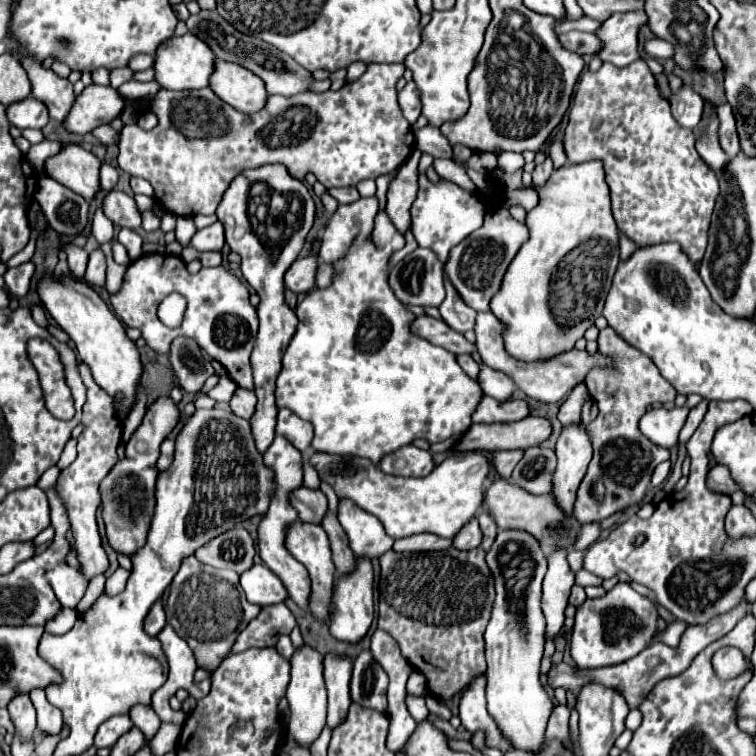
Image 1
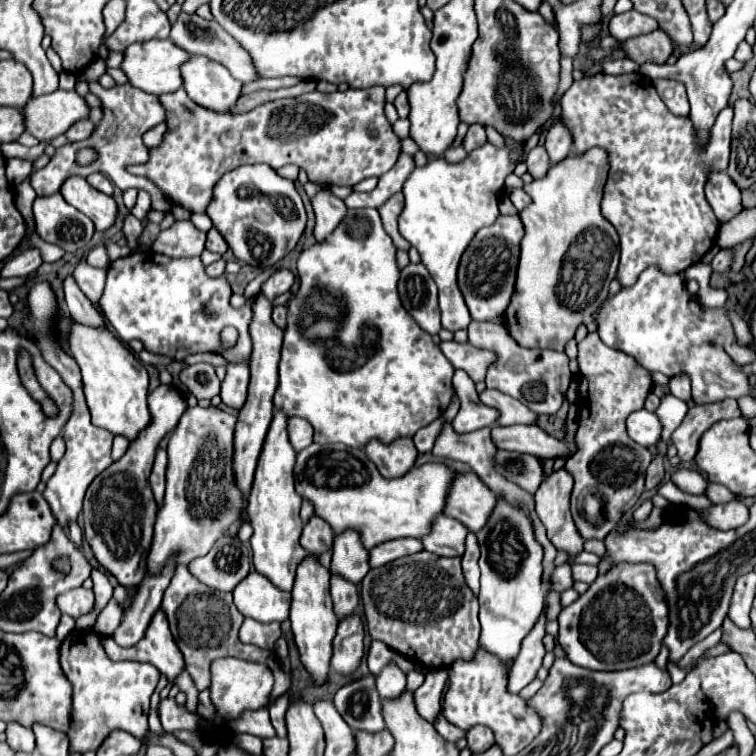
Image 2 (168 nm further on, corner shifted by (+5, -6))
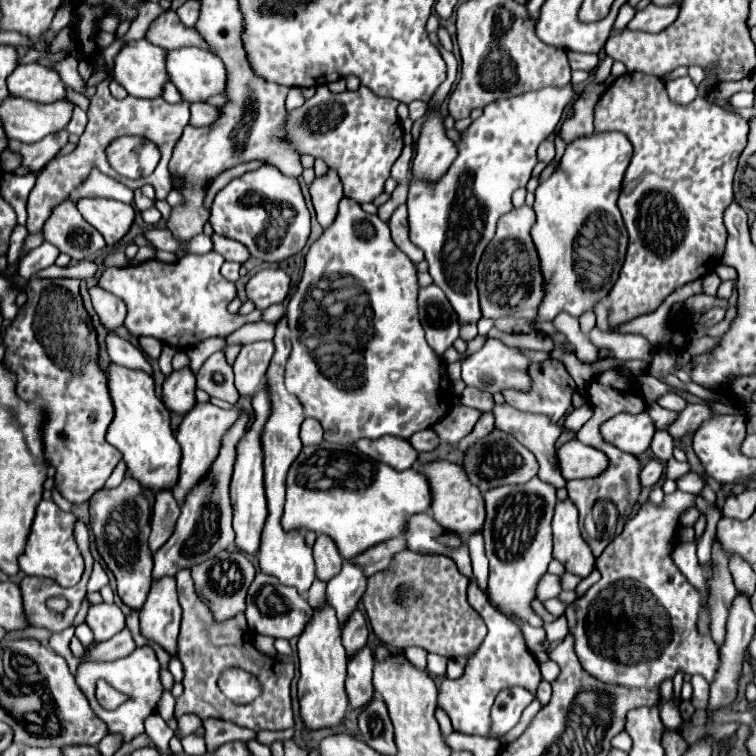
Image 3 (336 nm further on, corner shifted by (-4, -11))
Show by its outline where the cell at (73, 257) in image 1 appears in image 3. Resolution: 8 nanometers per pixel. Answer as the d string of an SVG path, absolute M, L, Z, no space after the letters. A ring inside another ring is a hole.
M110 334L106 338L106 346L108 346L108 354L110 354L110 360L118 366L124 366L124 368L130 368L130 370L142 370L146 374L152 376L152 366L150 362L146 360L146 356L142 354L140 348L132 346L130 342L126 342L124 338L120 338L118 334Z

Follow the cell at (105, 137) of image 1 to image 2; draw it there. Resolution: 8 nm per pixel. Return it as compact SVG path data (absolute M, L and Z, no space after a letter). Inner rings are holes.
M85 119L81 123L75 123L65 135L69 137L69 141L83 141L83 139L89 139L93 135L93 131L95 131L93 123L89 119Z

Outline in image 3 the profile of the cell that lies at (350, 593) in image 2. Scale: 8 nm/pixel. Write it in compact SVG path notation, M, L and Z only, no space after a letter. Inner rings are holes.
M356 610L354 616L346 622L346 628L342 628L342 644L346 648L348 658L352 658L356 652L360 652L368 642L368 626L364 616Z

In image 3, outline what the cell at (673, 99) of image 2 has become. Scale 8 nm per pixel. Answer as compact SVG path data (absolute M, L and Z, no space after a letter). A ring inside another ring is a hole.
M690 76L666 82L666 90L668 90L668 96L678 104L690 104L698 96L698 88L690 80Z

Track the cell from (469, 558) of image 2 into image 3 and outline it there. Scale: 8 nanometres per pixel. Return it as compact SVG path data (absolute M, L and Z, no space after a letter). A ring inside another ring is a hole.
M476 580L468 586L468 600L478 610L482 620L488 624L488 634L482 642L482 646L474 652L474 656L468 658L464 676L458 680L444 680L438 688L438 708L442 708L450 720L452 728L462 734L476 734L486 736L488 722L490 722L490 708L494 704L494 698L500 690L522 686L536 694L536 688L542 680L540 666L532 652L528 650L522 632L516 628L514 622L508 620L508 616L500 614L496 608L492 608L484 596L484 592L476 586Z

